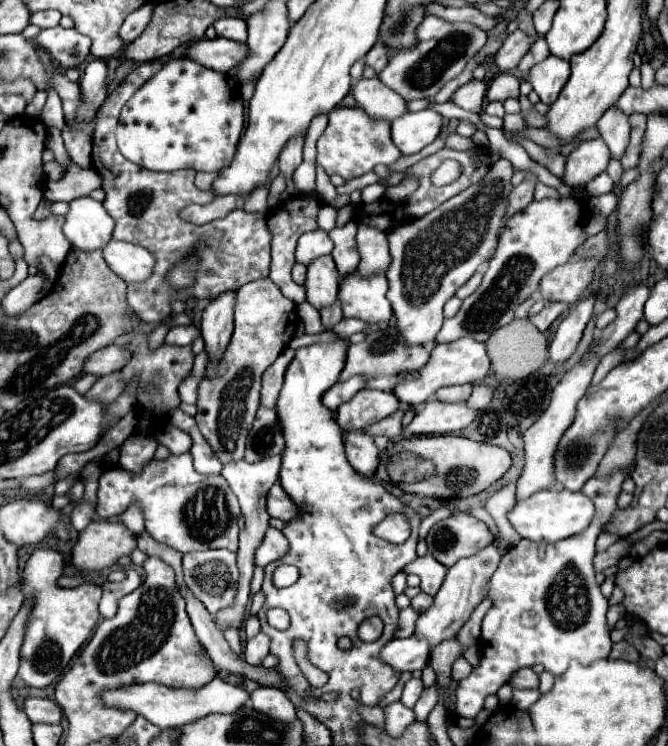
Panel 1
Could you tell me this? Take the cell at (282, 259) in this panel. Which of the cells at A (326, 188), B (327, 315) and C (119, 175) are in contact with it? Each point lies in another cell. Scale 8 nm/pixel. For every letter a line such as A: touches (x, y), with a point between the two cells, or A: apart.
A: touches (318, 197)
B: apart
C: touches (270, 244)

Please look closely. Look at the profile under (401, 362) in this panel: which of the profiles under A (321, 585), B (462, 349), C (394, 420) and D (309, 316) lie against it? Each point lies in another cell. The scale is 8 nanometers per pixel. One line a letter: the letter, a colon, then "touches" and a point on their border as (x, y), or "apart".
A: touches (344, 361)
B: touches (424, 363)
C: apart
D: apart

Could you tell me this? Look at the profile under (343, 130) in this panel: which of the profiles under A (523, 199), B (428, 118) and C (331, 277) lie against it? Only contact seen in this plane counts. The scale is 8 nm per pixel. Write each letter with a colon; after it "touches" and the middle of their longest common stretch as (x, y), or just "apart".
A: apart
B: touches (393, 141)
C: apart

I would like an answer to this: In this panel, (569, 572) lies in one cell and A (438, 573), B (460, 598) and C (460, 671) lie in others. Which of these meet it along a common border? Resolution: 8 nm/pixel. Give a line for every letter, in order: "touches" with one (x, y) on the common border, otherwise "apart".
A: apart
B: touches (492, 574)
C: touches (465, 677)

